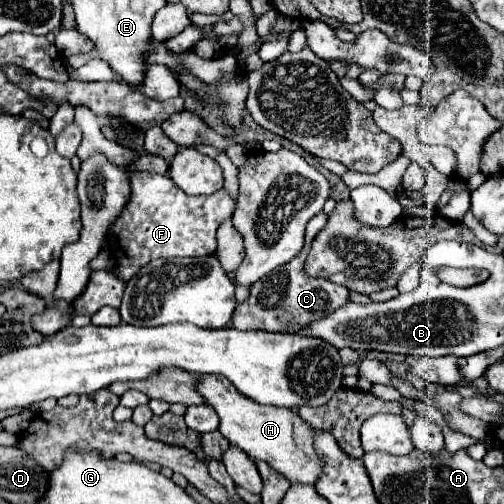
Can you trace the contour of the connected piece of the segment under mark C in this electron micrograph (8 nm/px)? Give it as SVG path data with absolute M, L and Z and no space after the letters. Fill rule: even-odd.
M320 212L316 218L308 222L306 228L306 242L302 252L292 258L292 262L272 270L268 276L264 276L260 282L254 282L250 286L250 296L236 306L234 316L232 316L232 328L236 330L266 330L266 332L298 332L302 330L308 322L314 322L318 318L326 318L340 306L346 306L350 290L340 284L332 284L322 278L308 278L302 274L302 264L312 248L312 242L316 234L326 226L326 214ZM284 270L286 270L286 288L284 288ZM286 294L286 298L284 298Z

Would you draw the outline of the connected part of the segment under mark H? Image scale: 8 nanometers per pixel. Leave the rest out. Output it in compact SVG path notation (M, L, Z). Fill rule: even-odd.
M192 374L192 376L196 380L196 390L206 400L206 404L216 410L220 418L218 432L224 434L224 438L232 446L250 454L252 460L268 462L276 472L284 474L290 482L302 482L302 484L316 482L322 468L312 448L314 434L312 434L310 424L306 424L298 414L290 412L288 408L264 406L238 394L232 382L228 382L220 374L202 374L202 376Z

